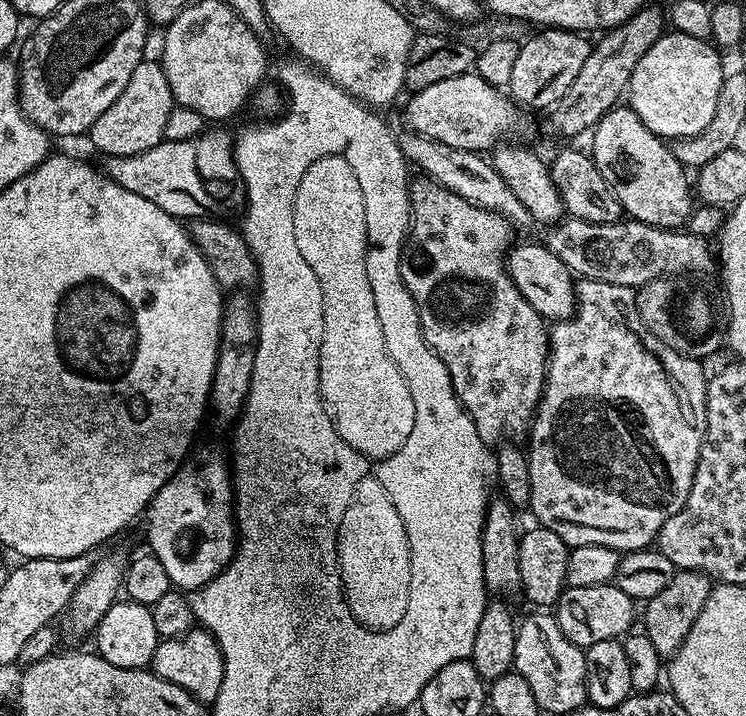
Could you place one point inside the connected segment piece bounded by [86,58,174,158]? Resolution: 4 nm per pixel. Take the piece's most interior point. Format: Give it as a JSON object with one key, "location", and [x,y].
{"location":[136,121]}

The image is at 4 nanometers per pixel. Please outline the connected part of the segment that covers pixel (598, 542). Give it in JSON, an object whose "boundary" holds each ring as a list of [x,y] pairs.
{"boundary":[[[581,279],[576,286],[576,311],[568,320],[551,325],[544,397],[541,398],[540,406],[532,417],[532,427],[527,437],[529,440],[526,453],[530,468],[529,505],[530,511],[536,515],[535,523],[558,534],[569,549],[578,546],[610,546],[621,554],[647,549],[651,545],[648,543],[651,540],[653,543],[659,537],[662,526],[666,526],[666,522],[674,518],[674,514],[678,514],[682,506],[686,506],[686,498],[694,482],[694,470],[698,466],[706,430],[706,394],[709,382],[709,377],[704,376],[704,368],[700,364],[703,363],[699,359],[683,355],[668,346],[658,347],[657,341],[646,339],[644,323],[636,312],[636,293],[633,289],[618,286],[614,282]]]}

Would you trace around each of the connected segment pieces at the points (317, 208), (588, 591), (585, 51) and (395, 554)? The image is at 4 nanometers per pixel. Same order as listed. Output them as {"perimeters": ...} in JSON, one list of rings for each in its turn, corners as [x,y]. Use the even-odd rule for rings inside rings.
{"perimeters":[[[[328,155],[323,156],[316,162],[312,162],[306,168],[305,174],[298,186],[298,194],[295,195],[294,206],[294,238],[298,245],[299,253],[302,254],[310,268],[317,275],[319,285],[323,292],[323,320],[324,334],[322,350],[319,358],[319,384],[320,394],[325,401],[325,405],[331,410],[333,423],[339,431],[339,436],[343,438],[356,452],[362,453],[369,459],[385,460],[397,453],[405,445],[406,440],[413,433],[414,422],[416,421],[416,403],[413,392],[409,388],[408,380],[402,374],[400,367],[394,362],[392,353],[386,346],[384,327],[381,324],[381,316],[378,314],[377,298],[370,284],[368,272],[368,250],[370,241],[368,238],[368,204],[365,195],[362,194],[362,186],[358,180],[354,168],[350,166],[344,156]]],[[[615,583],[578,586],[577,588],[565,587],[554,605],[554,615],[562,634],[566,634],[566,638],[570,638],[574,646],[586,650],[594,646],[594,642],[620,640],[631,629],[628,627],[635,620],[637,623],[638,604],[630,598],[630,594],[617,588]]],[[[546,28],[537,33],[537,36],[520,44],[507,91],[511,99],[525,109],[548,110],[558,102],[558,98],[562,98],[562,94],[566,94],[566,90],[570,90],[574,78],[578,78],[586,58],[590,58],[593,41],[587,35],[567,32],[561,28]]],[[[367,476],[356,486],[351,506],[340,523],[336,553],[341,587],[361,627],[388,631],[405,617],[412,585],[412,551],[405,523],[383,479]]]]}

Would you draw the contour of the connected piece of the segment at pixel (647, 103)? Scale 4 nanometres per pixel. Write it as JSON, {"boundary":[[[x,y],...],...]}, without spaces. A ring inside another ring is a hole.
{"boundary":[[[675,30],[665,31],[658,42],[638,58],[638,66],[634,66],[634,74],[628,83],[627,107],[642,118],[655,136],[668,142],[706,130],[710,126],[710,118],[714,117],[718,90],[722,90],[726,75],[726,68],[720,65],[719,54],[712,42]]]}

